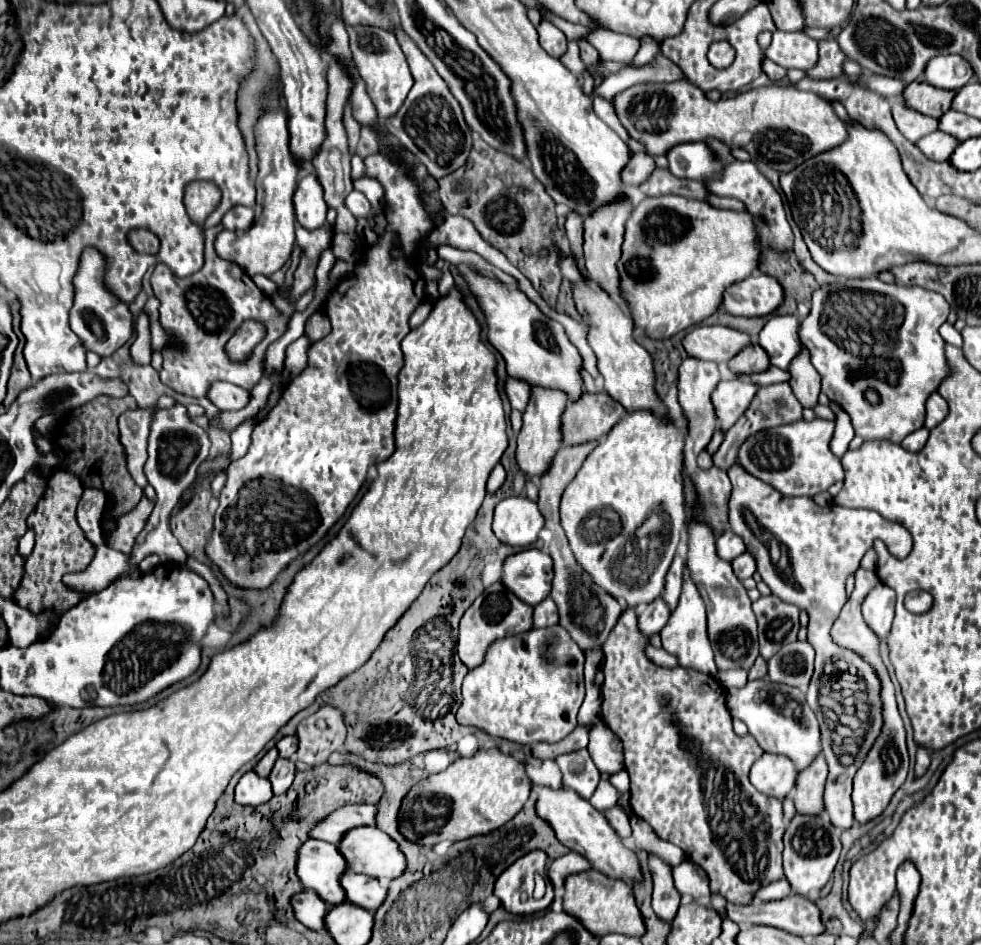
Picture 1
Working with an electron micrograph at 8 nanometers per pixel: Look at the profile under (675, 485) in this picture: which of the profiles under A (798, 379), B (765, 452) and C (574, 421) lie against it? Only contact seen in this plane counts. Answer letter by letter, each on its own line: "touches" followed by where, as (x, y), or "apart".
A: apart
B: apart
C: touches (612, 427)

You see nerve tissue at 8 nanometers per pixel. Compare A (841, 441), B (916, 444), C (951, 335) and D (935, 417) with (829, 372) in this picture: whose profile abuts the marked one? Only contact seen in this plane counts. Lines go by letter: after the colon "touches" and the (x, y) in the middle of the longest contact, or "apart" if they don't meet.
A: touches (849, 420)
B: touches (911, 433)
C: touches (940, 334)
D: touches (925, 407)

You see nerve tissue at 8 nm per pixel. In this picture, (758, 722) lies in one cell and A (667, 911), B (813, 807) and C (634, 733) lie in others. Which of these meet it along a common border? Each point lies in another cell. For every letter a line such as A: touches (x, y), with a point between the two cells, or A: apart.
A: apart
B: touches (810, 764)
C: touches (726, 704)

